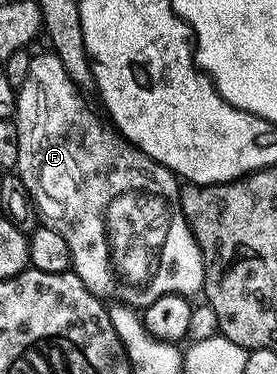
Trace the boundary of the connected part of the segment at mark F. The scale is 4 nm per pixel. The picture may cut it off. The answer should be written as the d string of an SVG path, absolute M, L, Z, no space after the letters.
M45 51L39 55L31 56L28 67L28 79L18 88L18 111L16 124L18 138L20 139L20 155L18 156L18 178L24 183L24 187L30 192L30 200L34 202L37 212L43 213L51 222L56 223L56 228L64 235L64 239L70 248L70 264L72 271L86 285L91 293L103 299L112 298L115 302L125 303L128 306L145 307L153 303L158 297L166 293L179 293L181 297L193 298L202 293L204 283L204 259L198 246L198 240L186 222L186 216L182 213L182 198L180 196L180 181L176 174L167 166L152 158L141 149L130 144L121 133L115 131L105 120L101 121L92 110L86 106L83 90L75 85L74 81L64 69L64 63L53 51Z

